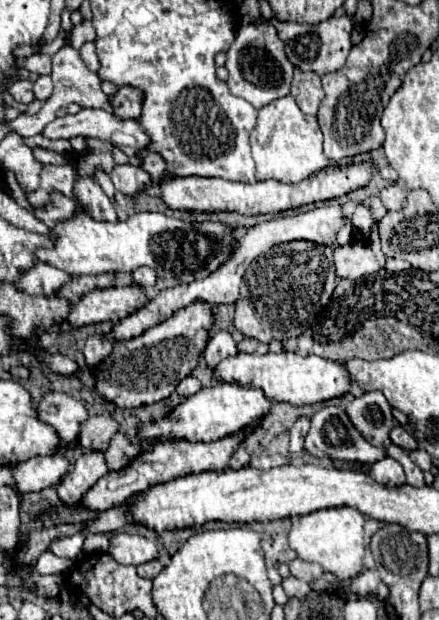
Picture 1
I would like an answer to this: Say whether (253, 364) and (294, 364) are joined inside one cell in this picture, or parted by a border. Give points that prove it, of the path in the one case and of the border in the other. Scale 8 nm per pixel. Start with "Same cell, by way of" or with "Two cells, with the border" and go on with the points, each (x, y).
Same cell, by way of (275, 369)

